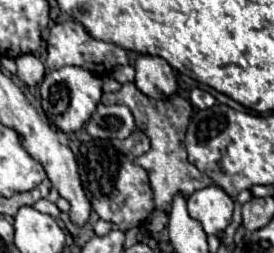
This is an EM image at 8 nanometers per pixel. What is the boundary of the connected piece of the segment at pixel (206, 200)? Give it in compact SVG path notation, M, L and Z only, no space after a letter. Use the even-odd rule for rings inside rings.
M216 184L200 188L188 198L188 212L204 226L206 234L218 234L224 230L230 224L232 210L232 198Z

